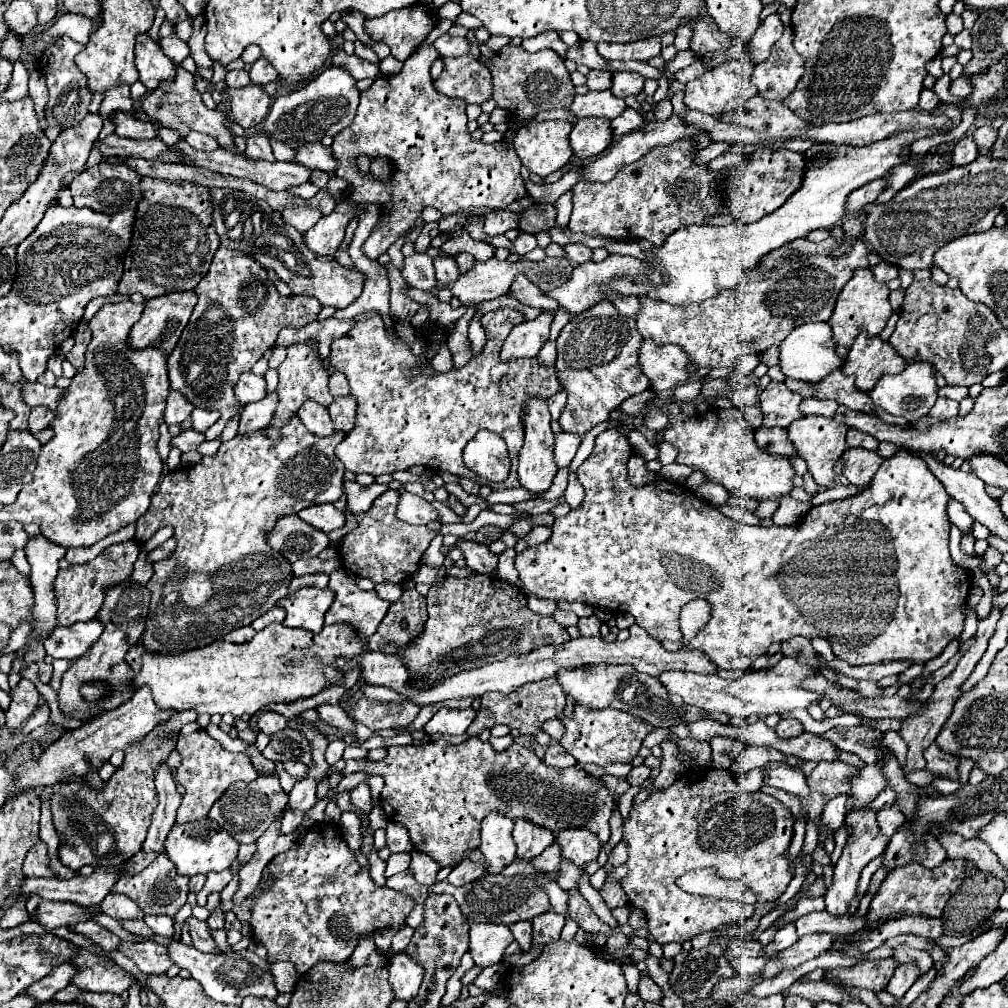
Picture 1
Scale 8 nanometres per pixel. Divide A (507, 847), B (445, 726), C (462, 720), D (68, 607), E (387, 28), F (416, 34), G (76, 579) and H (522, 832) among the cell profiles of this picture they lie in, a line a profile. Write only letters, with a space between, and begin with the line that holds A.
A
B C
D G
E F
H

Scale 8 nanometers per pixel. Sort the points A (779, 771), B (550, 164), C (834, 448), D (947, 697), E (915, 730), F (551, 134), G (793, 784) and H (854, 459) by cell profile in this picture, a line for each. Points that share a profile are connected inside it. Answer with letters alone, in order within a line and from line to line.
A G
B F
C
D E
H

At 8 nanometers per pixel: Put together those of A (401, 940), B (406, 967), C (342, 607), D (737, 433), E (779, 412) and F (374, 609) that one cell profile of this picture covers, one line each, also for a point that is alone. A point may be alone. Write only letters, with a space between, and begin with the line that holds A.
A
B
C F
D
E

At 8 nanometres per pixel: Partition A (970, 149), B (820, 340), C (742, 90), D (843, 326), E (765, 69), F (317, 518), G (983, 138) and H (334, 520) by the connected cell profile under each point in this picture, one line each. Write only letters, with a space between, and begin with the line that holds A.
A
B
C
D
E
F H
G

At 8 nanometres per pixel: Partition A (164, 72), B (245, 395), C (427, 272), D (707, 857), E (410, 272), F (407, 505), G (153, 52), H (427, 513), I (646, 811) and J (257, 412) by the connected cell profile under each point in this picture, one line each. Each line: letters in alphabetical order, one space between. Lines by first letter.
A G
B
C E
D I
F H
J

